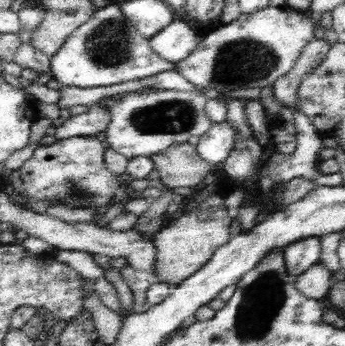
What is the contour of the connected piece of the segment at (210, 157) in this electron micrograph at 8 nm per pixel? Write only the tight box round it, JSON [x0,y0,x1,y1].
[196,120,236,165]

